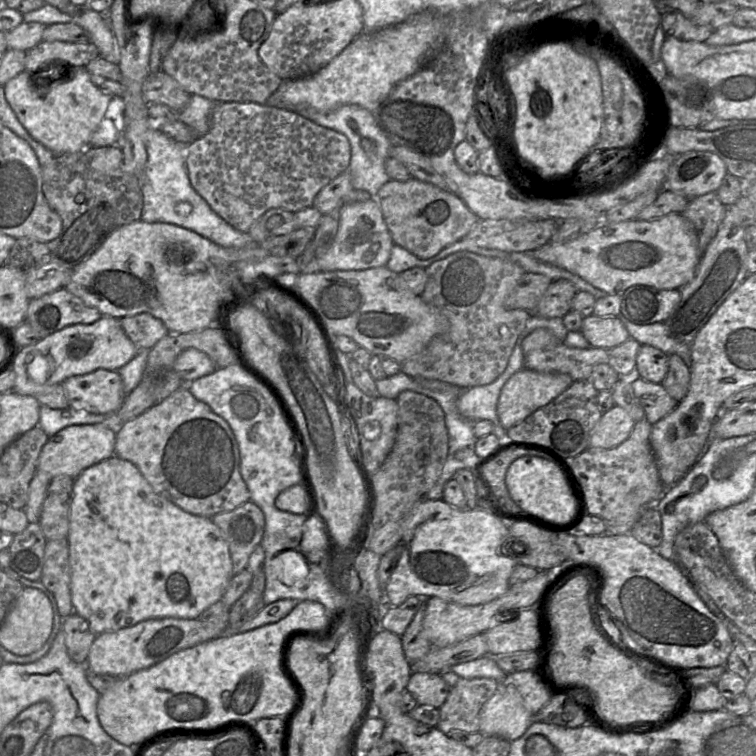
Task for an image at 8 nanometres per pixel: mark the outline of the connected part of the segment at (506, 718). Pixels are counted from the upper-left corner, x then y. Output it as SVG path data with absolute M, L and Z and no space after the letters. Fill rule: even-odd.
M498 683L495 694L480 711L480 732L513 741L525 733L534 719L517 690Z

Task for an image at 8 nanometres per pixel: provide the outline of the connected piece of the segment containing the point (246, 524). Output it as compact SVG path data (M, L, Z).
M252 501L228 512L211 517L229 546L233 573L237 574L248 565L254 548L261 543L265 530L265 515Z

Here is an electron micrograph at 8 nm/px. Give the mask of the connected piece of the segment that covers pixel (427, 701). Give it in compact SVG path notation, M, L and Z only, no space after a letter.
M413 672L406 690L419 705L440 708L446 701L450 689L441 673Z

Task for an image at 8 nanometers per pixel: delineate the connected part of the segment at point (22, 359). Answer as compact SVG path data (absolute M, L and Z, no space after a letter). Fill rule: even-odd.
M103 316L92 324L74 324L56 331L37 343L20 348L13 371L15 372L15 385L13 391L21 395L36 396L47 387L61 384L67 378L84 375L97 369L118 371L126 365L139 351L139 348L124 332L120 319Z

